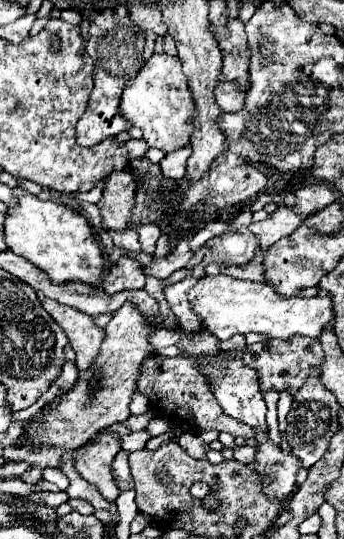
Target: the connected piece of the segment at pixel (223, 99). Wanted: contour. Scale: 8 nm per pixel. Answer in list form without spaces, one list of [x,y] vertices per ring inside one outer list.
[[[222,82],[214,88],[216,94],[216,102],[222,108],[222,112],[238,112],[244,106],[244,96],[238,92],[238,86],[234,86],[234,82]]]

